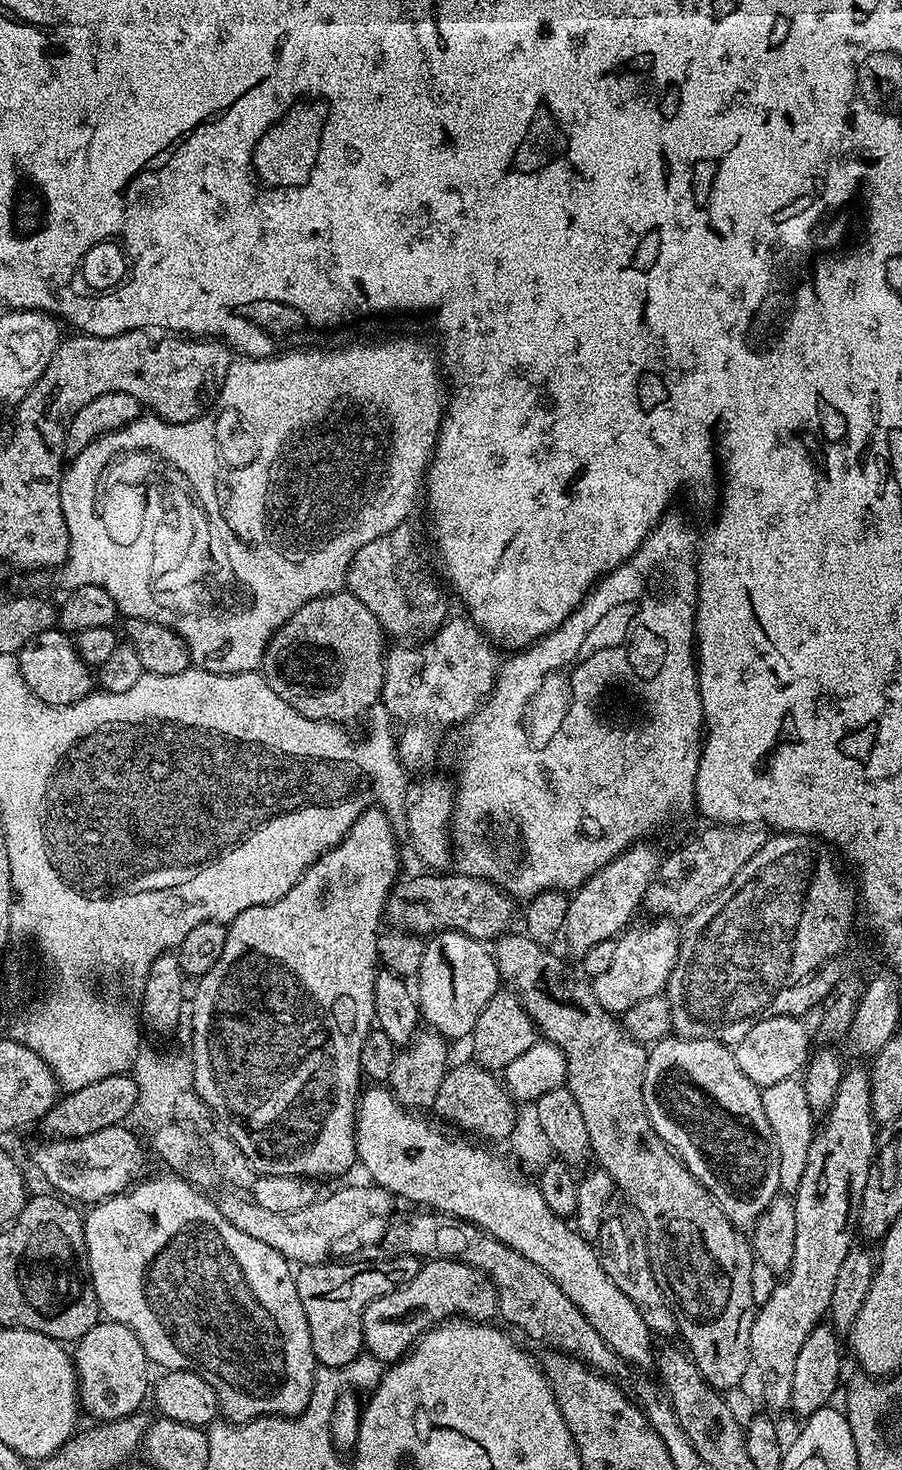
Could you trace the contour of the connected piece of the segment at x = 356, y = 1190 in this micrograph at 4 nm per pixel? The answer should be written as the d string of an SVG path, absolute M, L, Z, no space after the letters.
M365 1184L340 1188L330 1196L321 1195L310 1206L293 1212L271 1212L244 1194L219 1198L218 1205L226 1222L238 1226L242 1234L250 1234L250 1238L266 1242L266 1246L278 1250L278 1254L282 1254L293 1265L323 1264L331 1257L328 1255L335 1250L336 1244L343 1240L352 1240L357 1236L360 1240L383 1241L386 1235L384 1219L392 1212L394 1197L384 1188Z

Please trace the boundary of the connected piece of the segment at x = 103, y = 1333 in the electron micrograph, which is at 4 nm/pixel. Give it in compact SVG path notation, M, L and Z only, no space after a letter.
M107 1318L101 1319L74 1344L74 1363L78 1399L85 1413L89 1412L100 1422L124 1420L145 1407L144 1399L150 1396L148 1368L150 1361L138 1334L130 1326L122 1326Z

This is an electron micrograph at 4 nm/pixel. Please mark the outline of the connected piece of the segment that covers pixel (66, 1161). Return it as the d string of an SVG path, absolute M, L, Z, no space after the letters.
M115 1124L77 1140L48 1140L40 1143L44 1144L33 1150L32 1160L37 1170L44 1175L45 1182L52 1187L49 1189L84 1206L99 1204L119 1192L127 1192L145 1175L144 1148L128 1126Z

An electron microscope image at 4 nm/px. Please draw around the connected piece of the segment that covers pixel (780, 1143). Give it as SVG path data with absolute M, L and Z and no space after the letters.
M799 1079L774 1082L770 1086L760 1088L760 1097L766 1122L770 1122L770 1130L774 1133L774 1146L778 1146L778 1178L781 1193L794 1194L798 1190L798 1182L802 1182L802 1170L806 1170L806 1158L810 1154L812 1137L818 1131L817 1119L810 1110L806 1090Z

